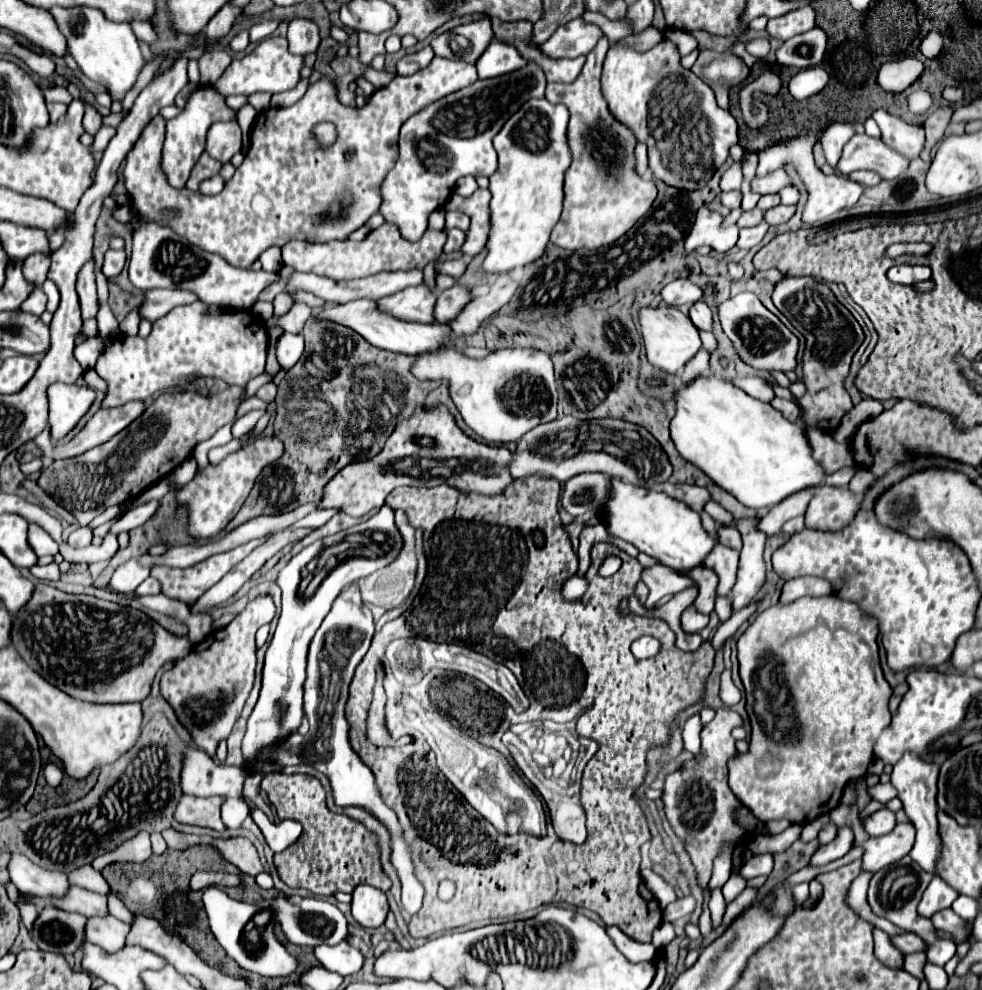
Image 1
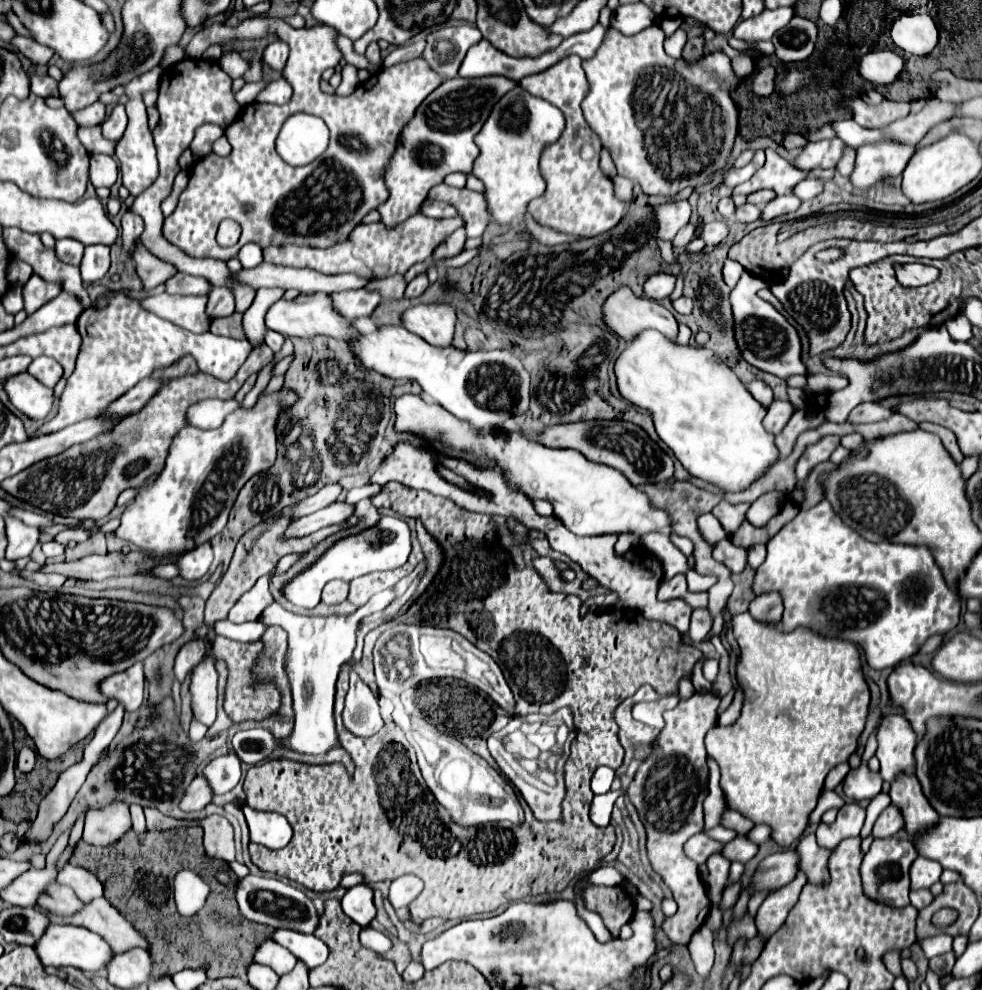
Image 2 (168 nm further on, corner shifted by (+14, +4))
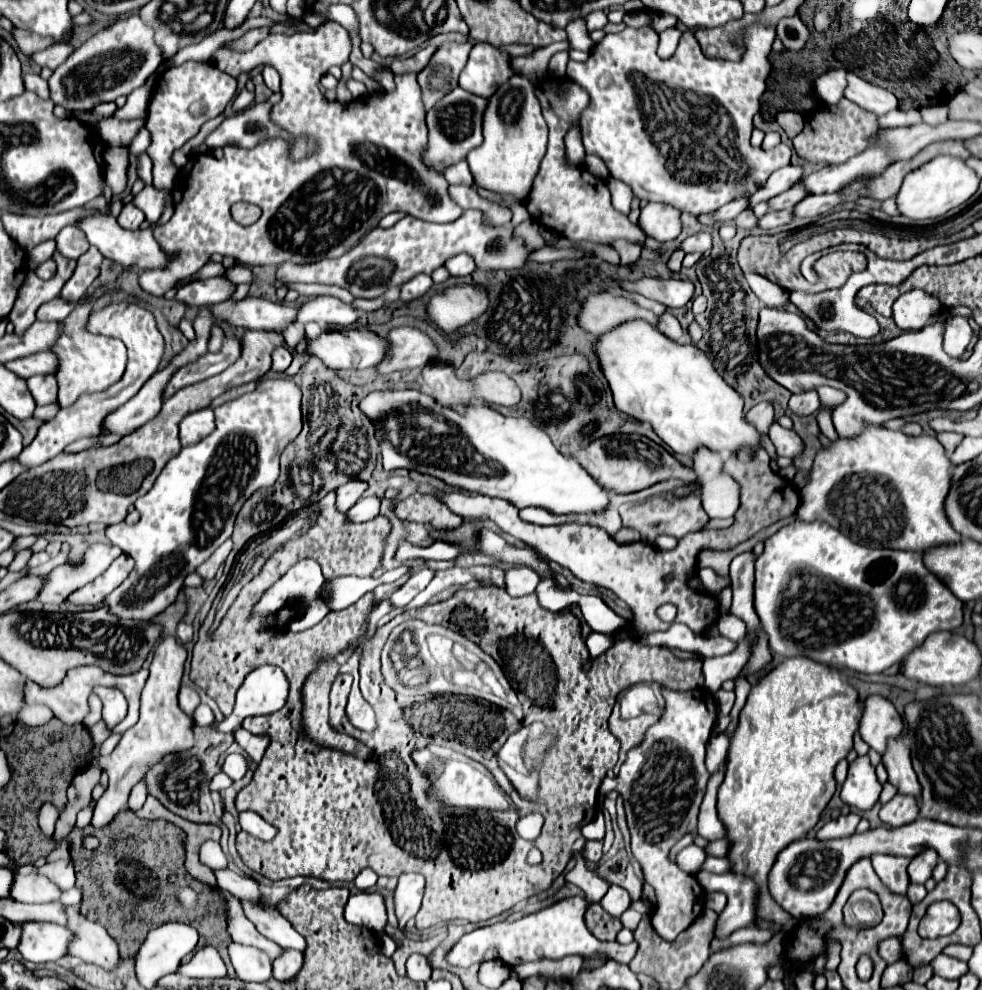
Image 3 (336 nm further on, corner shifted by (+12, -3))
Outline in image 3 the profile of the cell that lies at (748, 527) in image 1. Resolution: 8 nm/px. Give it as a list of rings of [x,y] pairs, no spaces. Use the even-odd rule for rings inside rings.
[[[700,446],[692,460],[692,468],[702,482],[700,500],[708,518],[732,518],[740,506],[740,484],[722,472],[722,454]]]

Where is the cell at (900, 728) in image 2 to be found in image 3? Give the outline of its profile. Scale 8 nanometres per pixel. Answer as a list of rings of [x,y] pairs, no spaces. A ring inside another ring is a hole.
[[[874,694],[862,702],[862,718],[858,732],[862,740],[876,752],[882,754],[886,750],[886,740],[890,736],[900,736],[902,728],[902,716],[896,712],[890,700]]]

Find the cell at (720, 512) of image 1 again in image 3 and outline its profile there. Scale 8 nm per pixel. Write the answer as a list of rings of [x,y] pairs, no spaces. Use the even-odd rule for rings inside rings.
[[[700,568],[698,578],[702,580],[702,586],[710,593],[719,594],[720,590],[724,590],[730,584],[728,576],[718,576],[711,568]]]

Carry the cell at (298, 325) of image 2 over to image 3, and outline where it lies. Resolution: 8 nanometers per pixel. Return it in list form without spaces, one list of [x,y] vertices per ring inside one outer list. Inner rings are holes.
[[[246,296],[244,300],[226,300],[206,308],[214,314],[216,320],[228,322],[232,326],[252,330],[280,330],[280,332],[298,314],[298,308],[294,306],[252,296]]]

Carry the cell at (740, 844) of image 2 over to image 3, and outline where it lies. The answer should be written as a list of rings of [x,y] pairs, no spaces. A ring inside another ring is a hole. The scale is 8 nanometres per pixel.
[[[706,858],[700,870],[708,870],[712,874],[724,874],[730,870],[730,862],[726,858]]]

